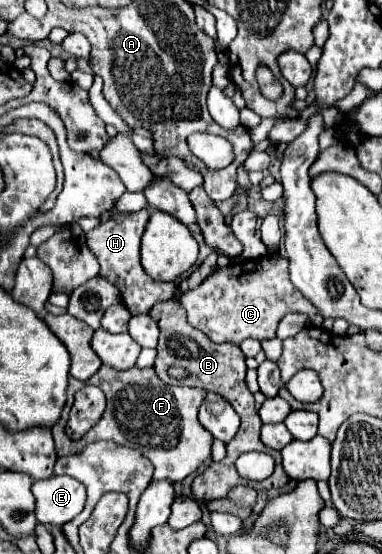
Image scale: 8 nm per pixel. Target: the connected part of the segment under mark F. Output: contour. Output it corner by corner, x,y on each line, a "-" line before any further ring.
101,365
101,369
87,383
93,383
103,389
103,393
107,395
107,409
101,421
93,425
81,439
69,439
69,435
65,433
65,427
67,427
69,411
73,405
73,395
75,391
83,387
83,381
69,377
67,405
61,413
61,419
51,429
57,455
77,453
79,449
83,449
83,443
111,439
119,445
139,449
155,465
153,479
169,479
173,483
195,473
205,463
205,459
211,457
213,437
197,421
197,411
207,391
195,389
195,387
163,385
163,381
159,381
153,367
147,367
147,369
135,367
127,371
115,371
107,365

